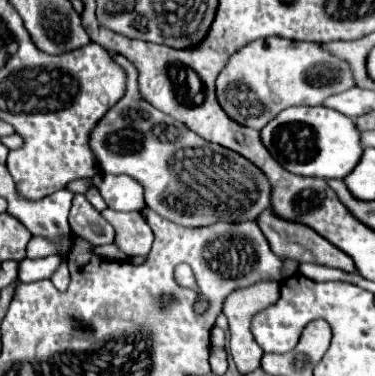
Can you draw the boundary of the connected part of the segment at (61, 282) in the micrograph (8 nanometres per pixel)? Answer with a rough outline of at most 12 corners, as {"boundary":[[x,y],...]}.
{"boundary":[[67,256],[51,276],[53,286],[65,292],[71,280]]}

